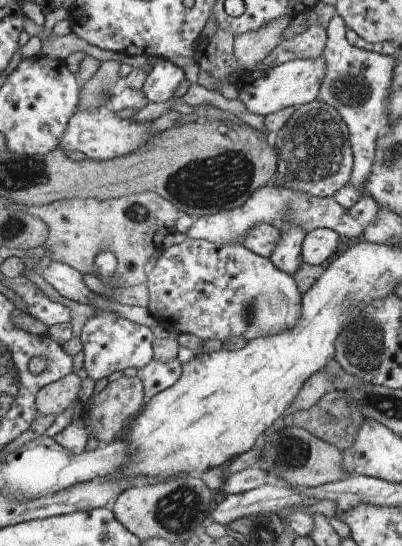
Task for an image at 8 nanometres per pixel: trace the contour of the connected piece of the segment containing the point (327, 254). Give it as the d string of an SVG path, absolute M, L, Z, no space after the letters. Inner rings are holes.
M320 228L304 236L300 258L302 263L318 266L335 254L339 236L330 229Z

